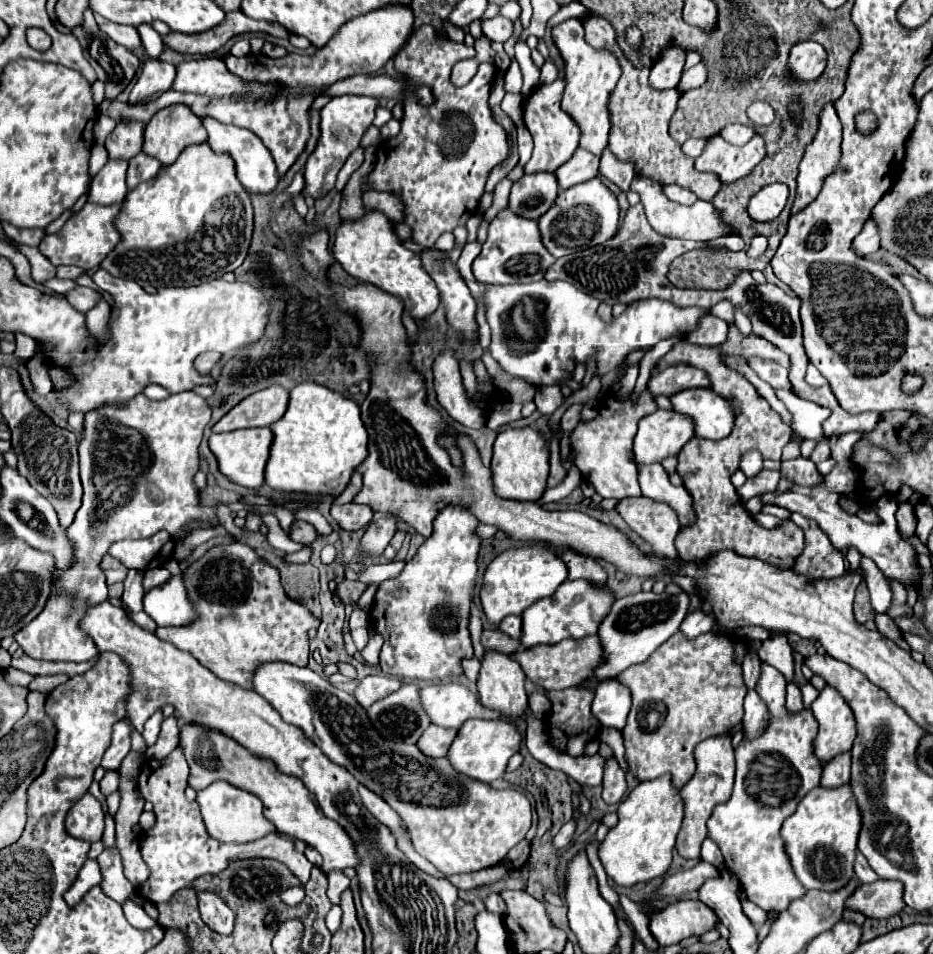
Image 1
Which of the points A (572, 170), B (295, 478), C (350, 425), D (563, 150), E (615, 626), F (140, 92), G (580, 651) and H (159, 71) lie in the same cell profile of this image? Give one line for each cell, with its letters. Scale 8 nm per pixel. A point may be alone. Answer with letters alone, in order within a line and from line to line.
A
B C
D
E
F H
G

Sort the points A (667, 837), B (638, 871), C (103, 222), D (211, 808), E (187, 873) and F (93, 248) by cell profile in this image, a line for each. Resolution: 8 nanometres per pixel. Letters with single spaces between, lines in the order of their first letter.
A B
C F
D
E

